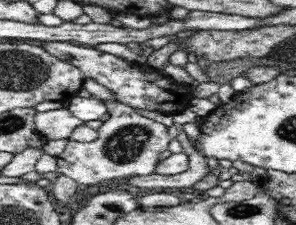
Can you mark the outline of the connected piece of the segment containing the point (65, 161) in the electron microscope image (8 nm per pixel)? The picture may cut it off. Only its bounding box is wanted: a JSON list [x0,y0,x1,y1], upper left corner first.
[56,101,171,188]

